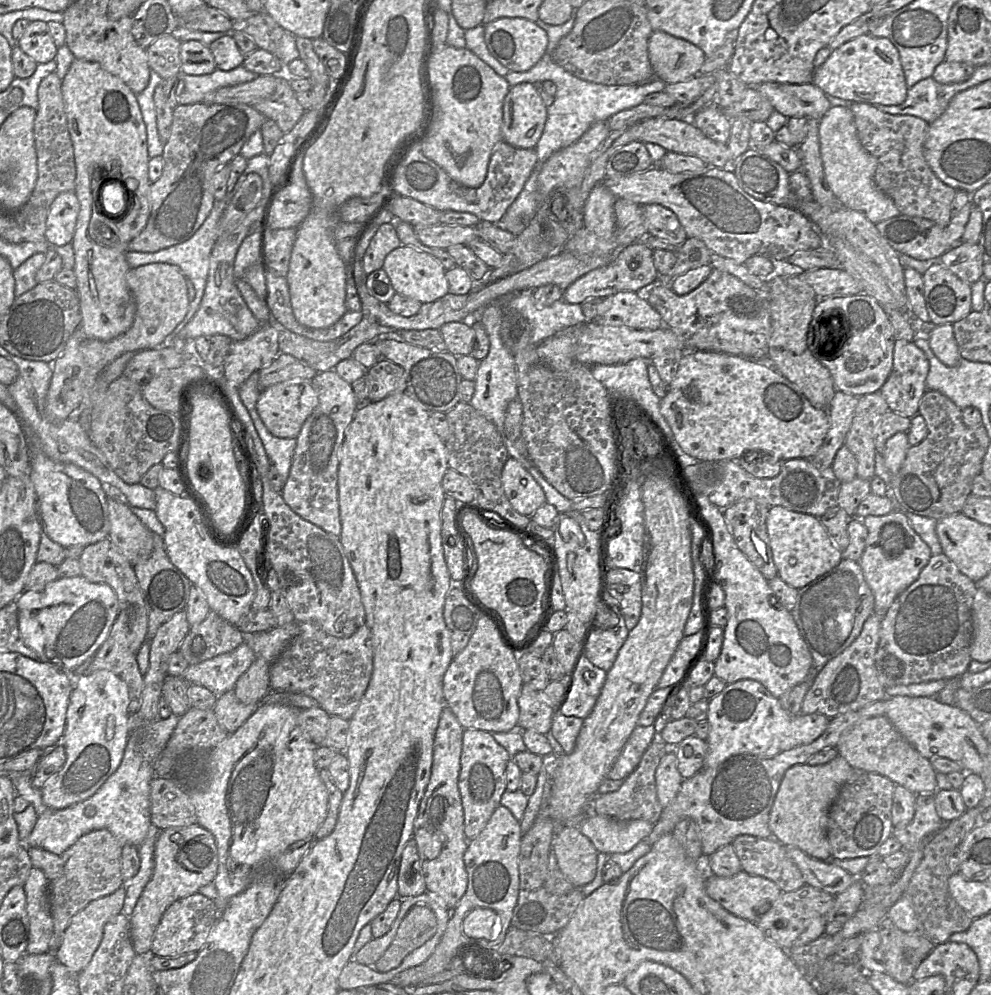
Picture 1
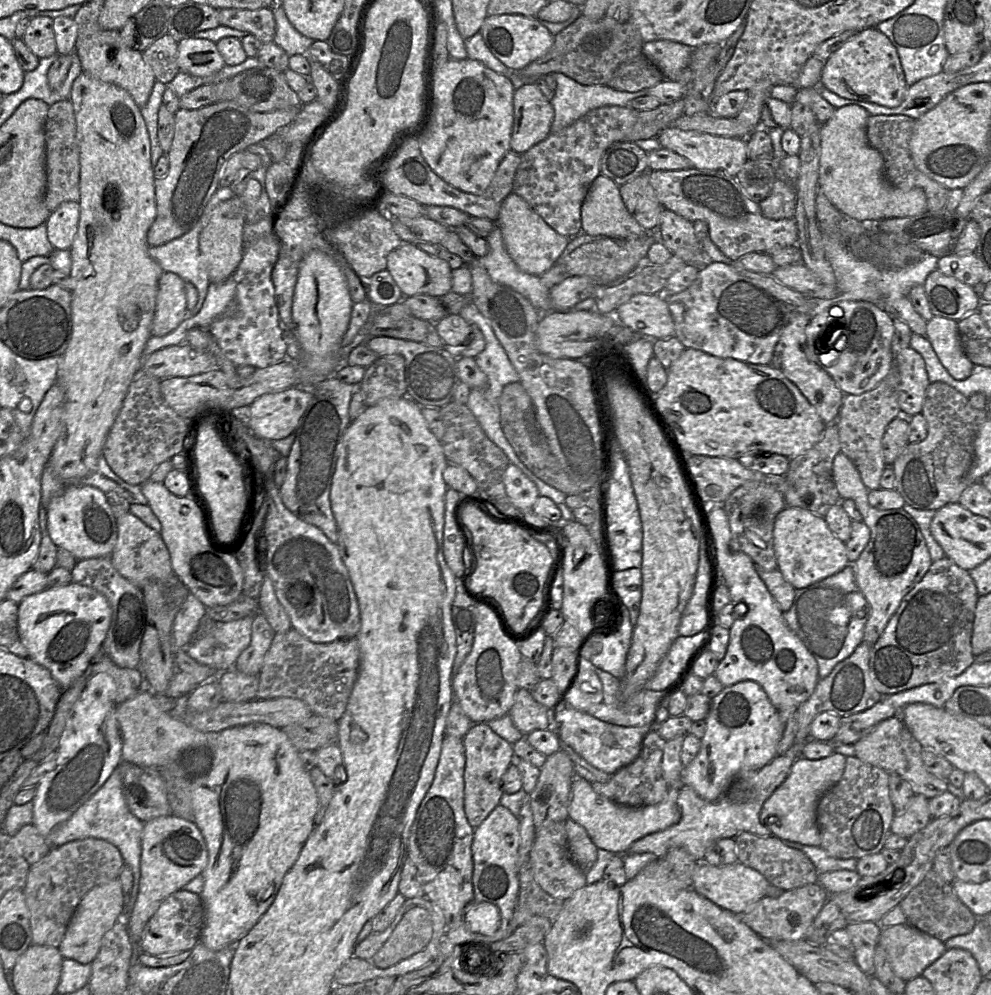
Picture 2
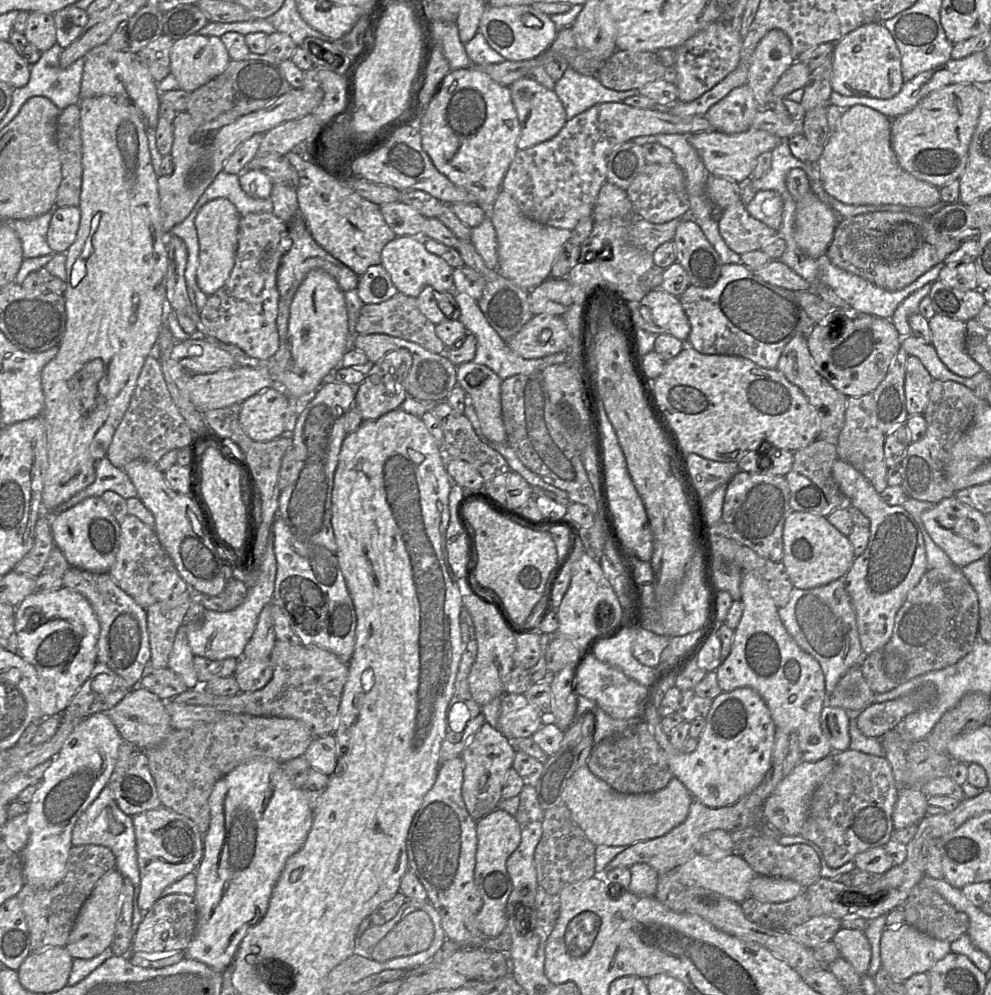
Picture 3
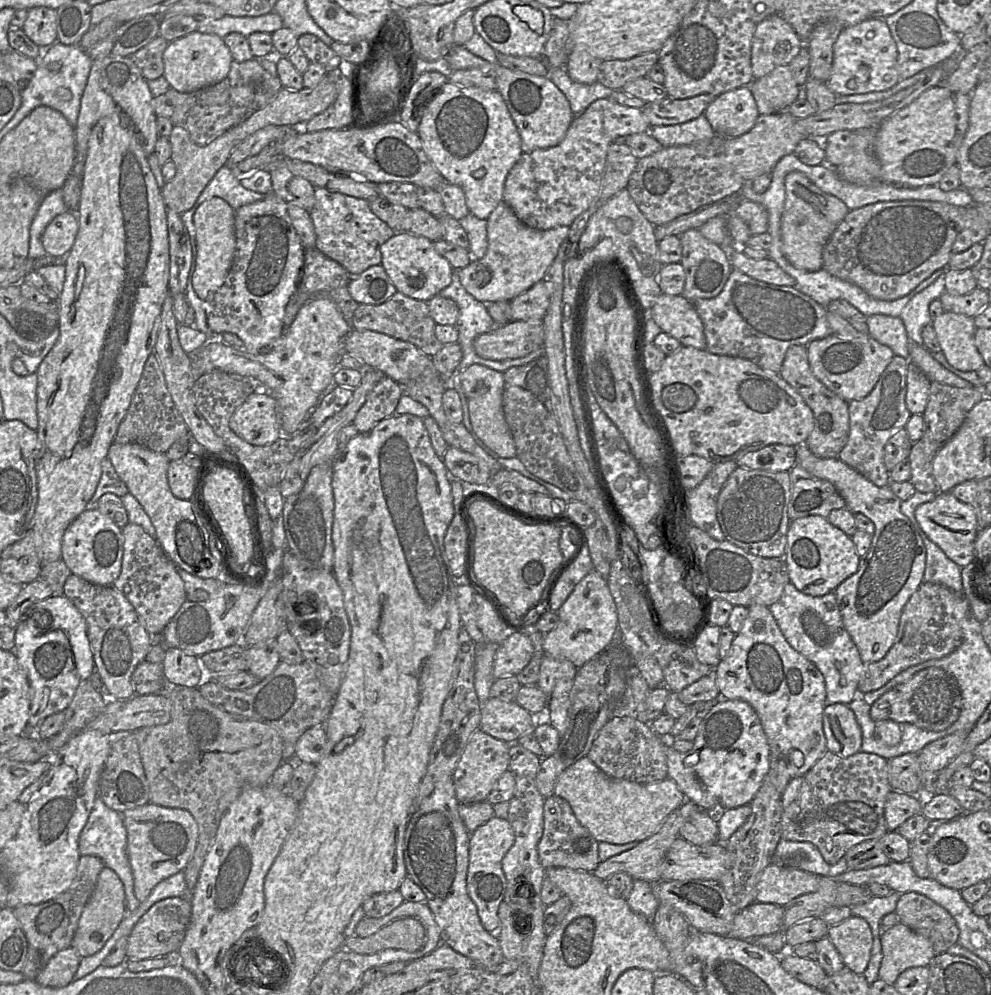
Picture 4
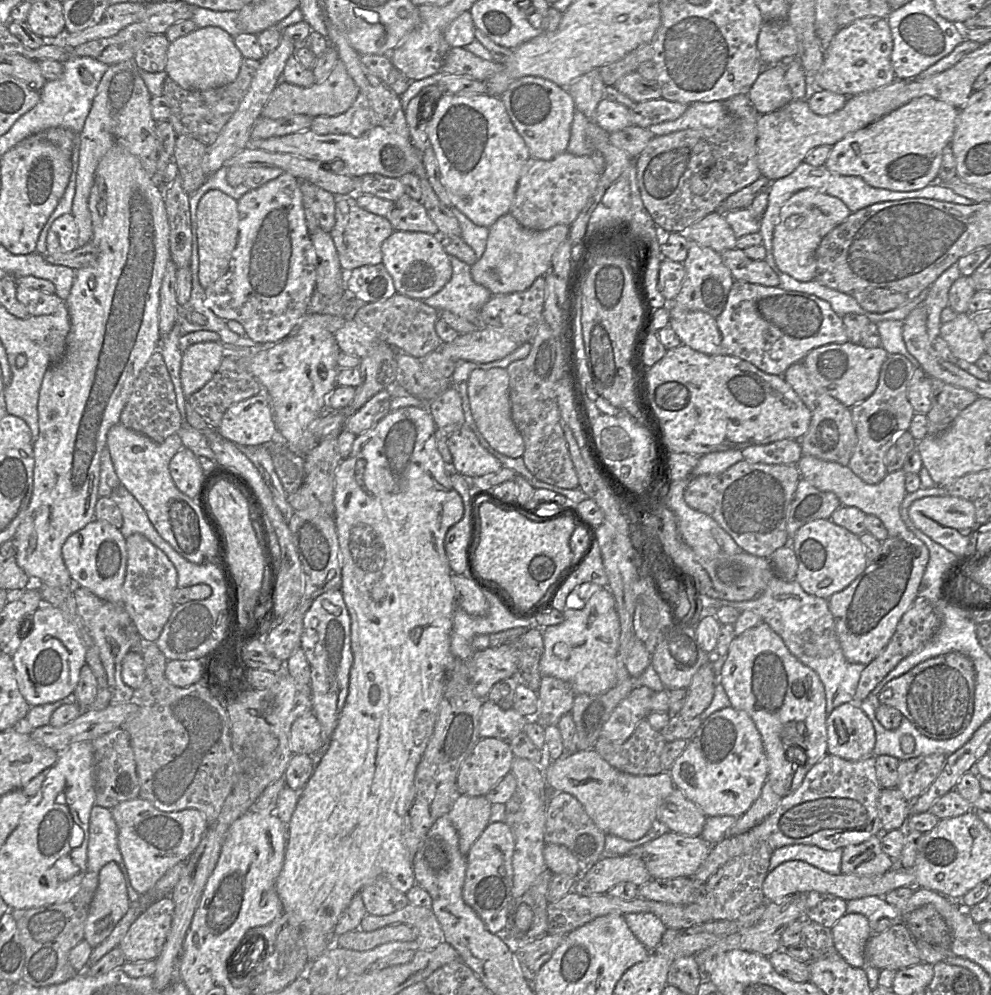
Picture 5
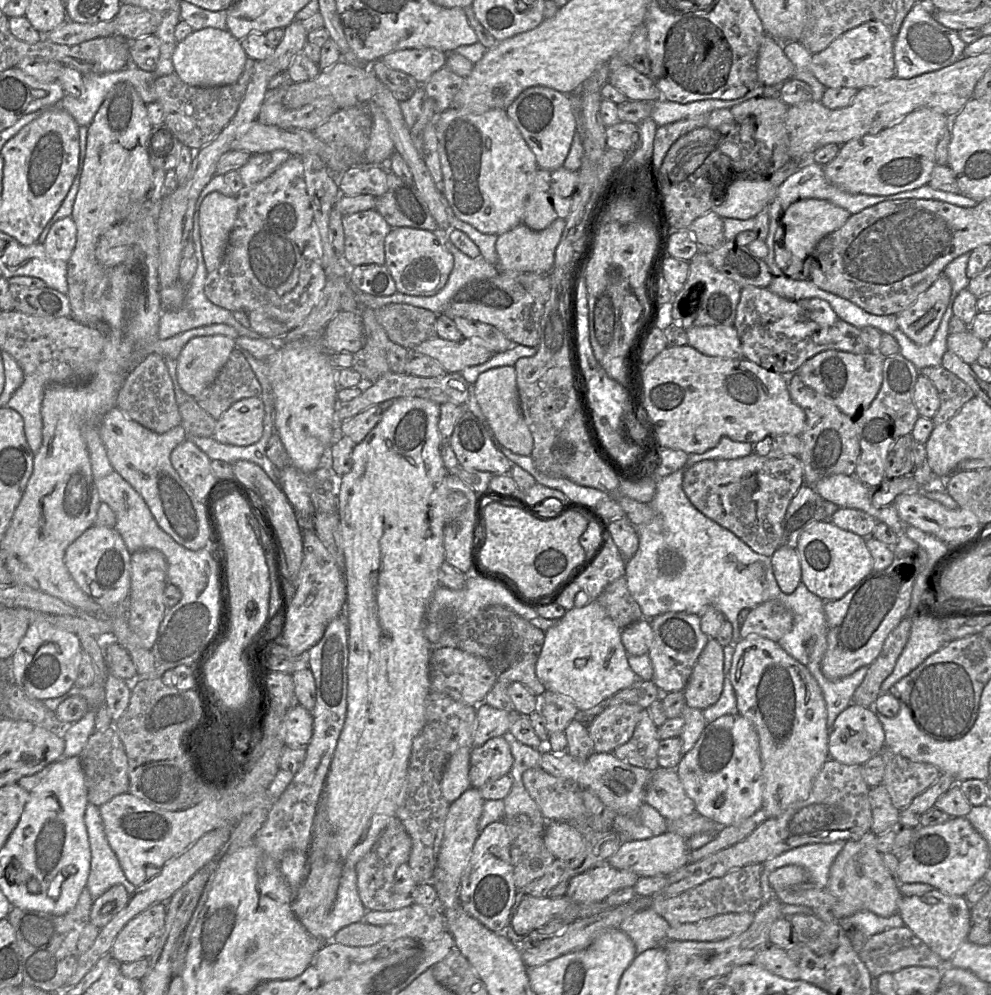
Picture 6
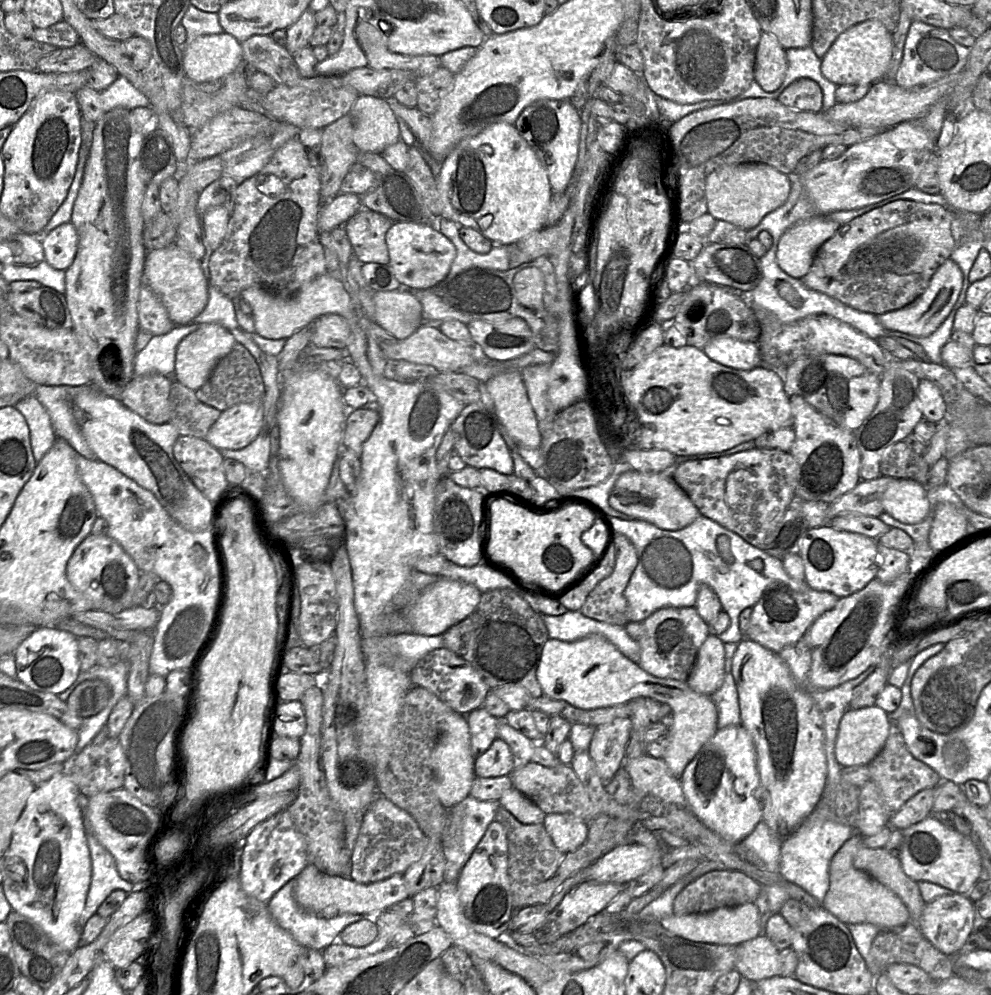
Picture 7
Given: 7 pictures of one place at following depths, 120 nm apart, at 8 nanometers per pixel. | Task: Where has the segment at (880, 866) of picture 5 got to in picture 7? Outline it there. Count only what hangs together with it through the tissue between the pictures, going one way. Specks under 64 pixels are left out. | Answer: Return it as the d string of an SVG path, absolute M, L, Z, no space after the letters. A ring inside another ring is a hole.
M854 833L832 857L829 863L829 889L822 907L846 925L870 923L894 927L908 923L910 915L900 897L871 875L854 866L854 857L861 845L864 845L863 836Z

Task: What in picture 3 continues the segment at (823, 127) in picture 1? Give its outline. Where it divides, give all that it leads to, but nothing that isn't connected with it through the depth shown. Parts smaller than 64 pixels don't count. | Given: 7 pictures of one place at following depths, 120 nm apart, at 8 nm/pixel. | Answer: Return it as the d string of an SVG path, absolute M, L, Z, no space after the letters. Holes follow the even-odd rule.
M864 105L844 109L837 129L830 133L817 162L823 189L832 197L850 205L902 205L908 208L931 208L940 201L940 188L917 179L898 163L891 147L892 119Z

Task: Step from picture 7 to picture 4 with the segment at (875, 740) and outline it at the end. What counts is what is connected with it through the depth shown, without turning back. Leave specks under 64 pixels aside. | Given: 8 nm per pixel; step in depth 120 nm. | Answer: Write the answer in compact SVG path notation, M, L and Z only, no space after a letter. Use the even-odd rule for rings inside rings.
M834 703L825 706L823 730L828 751L843 757L861 751L861 727L847 704Z

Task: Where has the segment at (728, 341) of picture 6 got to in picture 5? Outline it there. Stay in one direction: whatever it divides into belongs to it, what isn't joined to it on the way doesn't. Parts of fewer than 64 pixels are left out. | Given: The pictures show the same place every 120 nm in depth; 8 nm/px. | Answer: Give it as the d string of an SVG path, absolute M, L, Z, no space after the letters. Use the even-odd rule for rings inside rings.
M669 303L669 326L684 345L707 355L724 355L716 318L703 311L691 311Z

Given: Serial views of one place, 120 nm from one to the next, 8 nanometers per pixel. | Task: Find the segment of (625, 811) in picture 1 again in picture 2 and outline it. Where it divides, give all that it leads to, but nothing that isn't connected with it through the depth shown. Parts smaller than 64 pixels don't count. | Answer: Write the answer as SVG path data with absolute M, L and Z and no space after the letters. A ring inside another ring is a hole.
M655 726L644 737L638 757L630 764L613 773L607 782L591 783L593 789L616 804L629 807L643 807L662 802L666 799L669 791L669 785L664 778L661 767L666 742L659 735Z

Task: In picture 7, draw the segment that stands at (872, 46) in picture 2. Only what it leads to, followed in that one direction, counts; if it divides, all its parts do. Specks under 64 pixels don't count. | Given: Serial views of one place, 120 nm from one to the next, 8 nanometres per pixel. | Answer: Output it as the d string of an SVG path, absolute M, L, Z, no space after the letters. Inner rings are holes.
M869 19L838 35L821 58L822 75L837 86L872 84L883 79L892 56L892 34L876 19ZM762 32L755 53L754 79L767 92L776 90L785 77L785 49L772 34Z

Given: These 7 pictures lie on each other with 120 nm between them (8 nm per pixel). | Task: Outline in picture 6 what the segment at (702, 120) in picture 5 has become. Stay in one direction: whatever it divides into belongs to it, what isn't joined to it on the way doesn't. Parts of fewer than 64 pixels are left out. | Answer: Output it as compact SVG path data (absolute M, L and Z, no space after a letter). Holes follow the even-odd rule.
M758 84L746 95L734 100L706 99L681 104L661 98L653 102L651 117L657 126L660 127L683 119L703 115L713 110L729 108L752 98L765 97L764 95L764 86Z

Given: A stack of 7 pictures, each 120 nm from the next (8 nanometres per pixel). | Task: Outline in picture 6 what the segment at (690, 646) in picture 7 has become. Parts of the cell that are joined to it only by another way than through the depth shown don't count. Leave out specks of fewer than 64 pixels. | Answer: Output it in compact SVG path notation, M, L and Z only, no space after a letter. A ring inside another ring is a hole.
M667 612L647 620L650 620L653 630L653 641L648 652L653 665L653 683L663 694L683 691L709 640L700 628L700 616L685 612Z

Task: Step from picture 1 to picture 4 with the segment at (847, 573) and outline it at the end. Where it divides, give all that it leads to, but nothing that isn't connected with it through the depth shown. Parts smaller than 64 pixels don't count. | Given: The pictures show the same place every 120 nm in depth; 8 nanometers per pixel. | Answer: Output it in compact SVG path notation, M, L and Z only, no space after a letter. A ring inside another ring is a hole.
M788 582L780 599L769 606L782 634L793 649L810 660L822 673L826 688L826 705L849 704L858 689L865 663L846 631L834 592L811 596Z

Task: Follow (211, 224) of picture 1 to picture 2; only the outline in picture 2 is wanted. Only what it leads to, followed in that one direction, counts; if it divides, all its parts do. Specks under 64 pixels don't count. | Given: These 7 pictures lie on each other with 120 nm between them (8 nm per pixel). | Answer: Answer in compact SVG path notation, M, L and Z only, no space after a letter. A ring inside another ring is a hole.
M230 186L219 187L214 195L211 197L210 201L206 205L199 221L196 225L188 231L186 234L179 238L171 240L165 244L159 246L149 246L148 254L149 256L159 264L164 272L173 272L180 276L184 281L191 282L198 291L198 299L194 308L186 310L184 315L184 320L193 317L201 309L205 297L207 295L207 290L210 284L208 274L205 270L205 266L202 262L202 255L200 253L199 238L202 230L207 226L211 218L212 212L215 208L222 202L225 202L235 196L234 191Z

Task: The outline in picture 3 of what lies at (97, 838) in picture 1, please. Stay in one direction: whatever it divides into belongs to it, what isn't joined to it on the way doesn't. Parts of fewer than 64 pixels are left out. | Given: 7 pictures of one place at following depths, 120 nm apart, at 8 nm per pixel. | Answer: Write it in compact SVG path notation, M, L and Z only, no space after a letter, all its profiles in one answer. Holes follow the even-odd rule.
M94 844L72 845L66 864L65 876L54 888L38 889L24 883L21 891L16 896L20 901L28 925L32 952L48 947L66 946L82 905L100 878L113 869L116 869L116 860L109 848Z

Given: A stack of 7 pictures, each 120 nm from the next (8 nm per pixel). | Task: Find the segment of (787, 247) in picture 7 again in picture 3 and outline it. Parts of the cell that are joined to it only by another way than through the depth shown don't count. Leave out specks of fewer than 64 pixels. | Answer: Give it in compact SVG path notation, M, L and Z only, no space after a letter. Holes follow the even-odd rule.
M790 169L786 176L786 186L796 202L794 237L797 246L806 256L819 258L827 252L840 218L829 205L814 194L810 180L803 169Z

